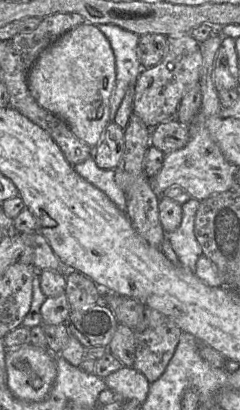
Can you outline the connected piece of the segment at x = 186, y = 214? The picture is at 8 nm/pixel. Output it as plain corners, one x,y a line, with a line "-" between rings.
194,198
182,204
183,214
179,227
167,233
167,238
179,258
180,265
191,272
195,272
196,262
203,254
194,233
195,216
199,205
200,201

